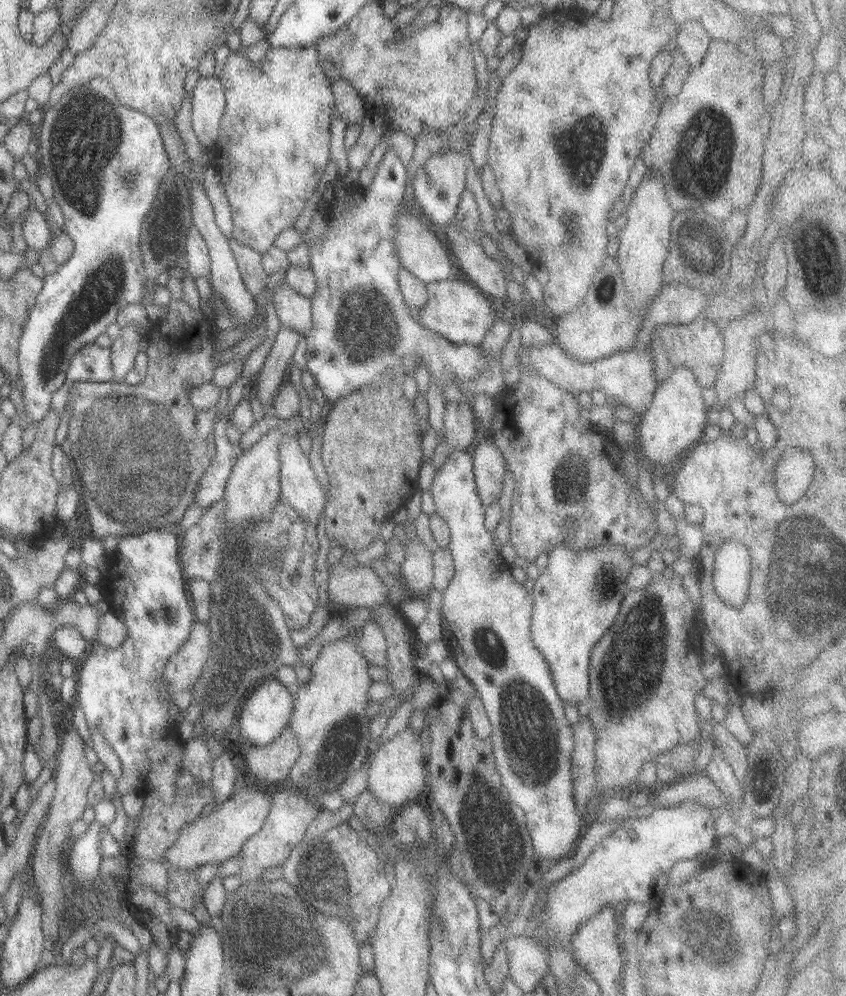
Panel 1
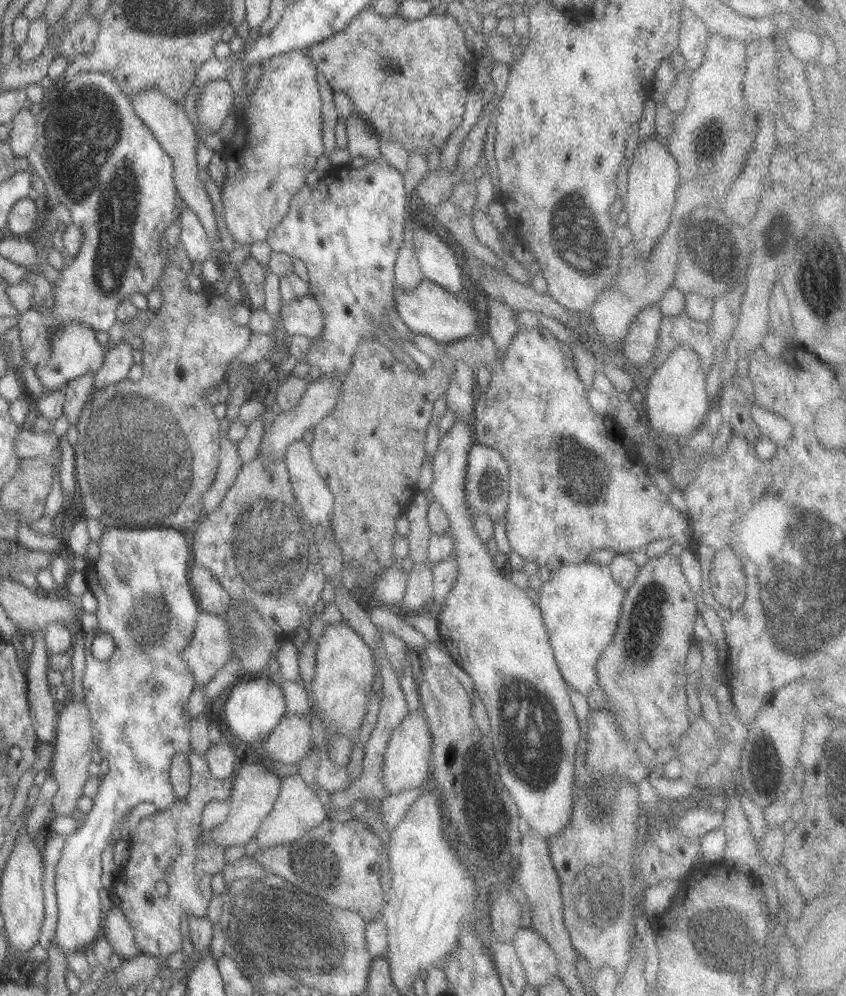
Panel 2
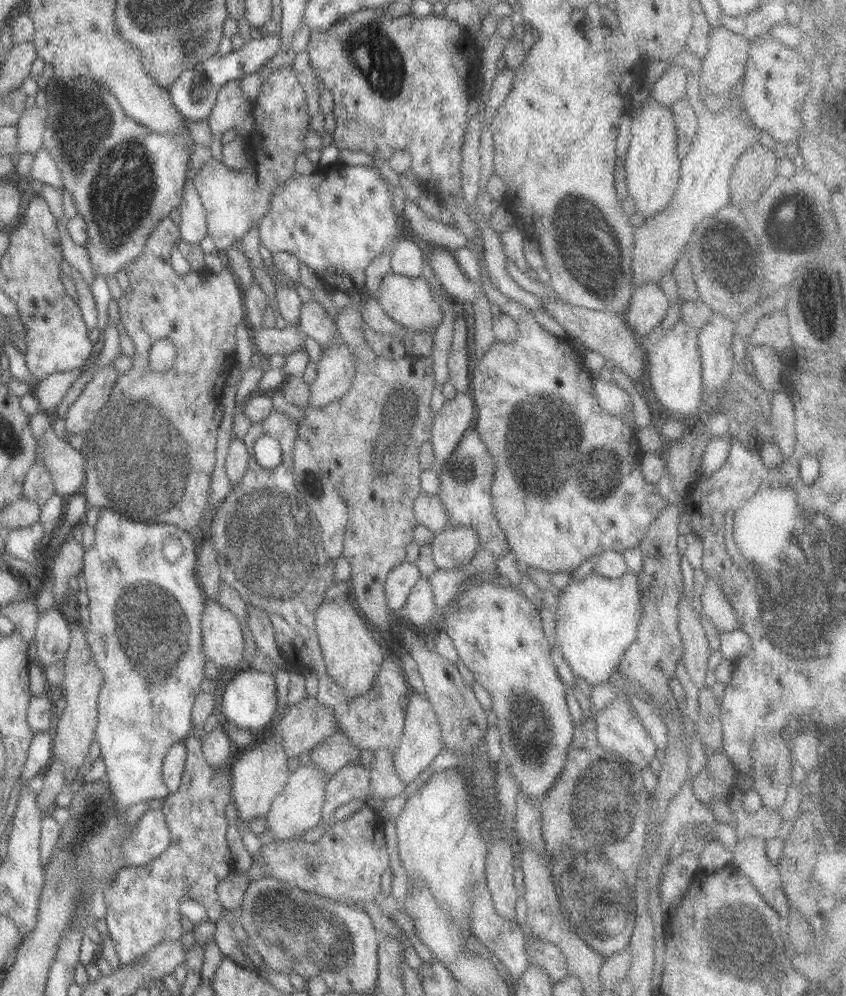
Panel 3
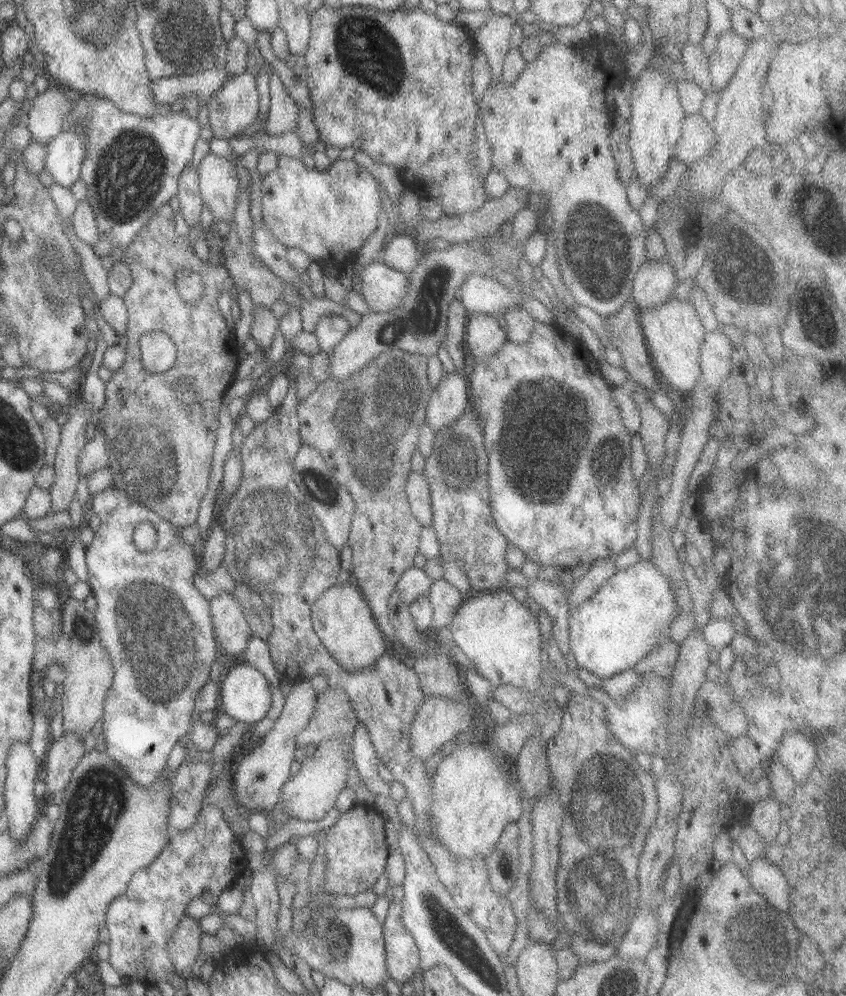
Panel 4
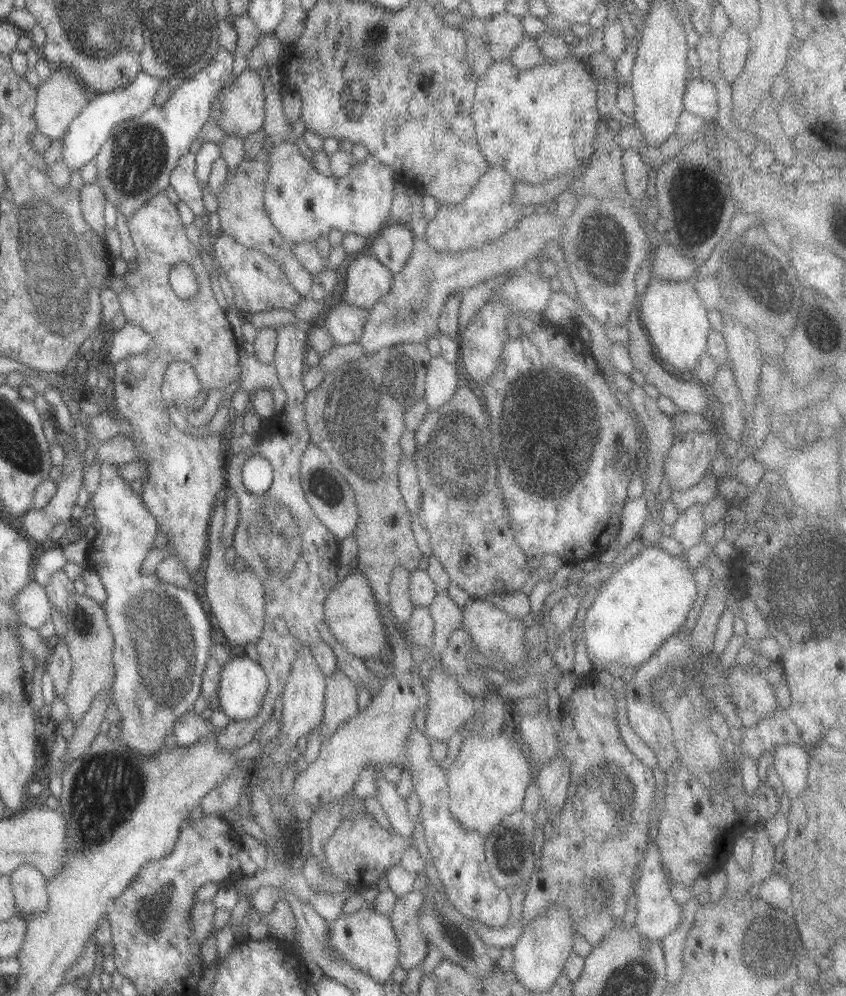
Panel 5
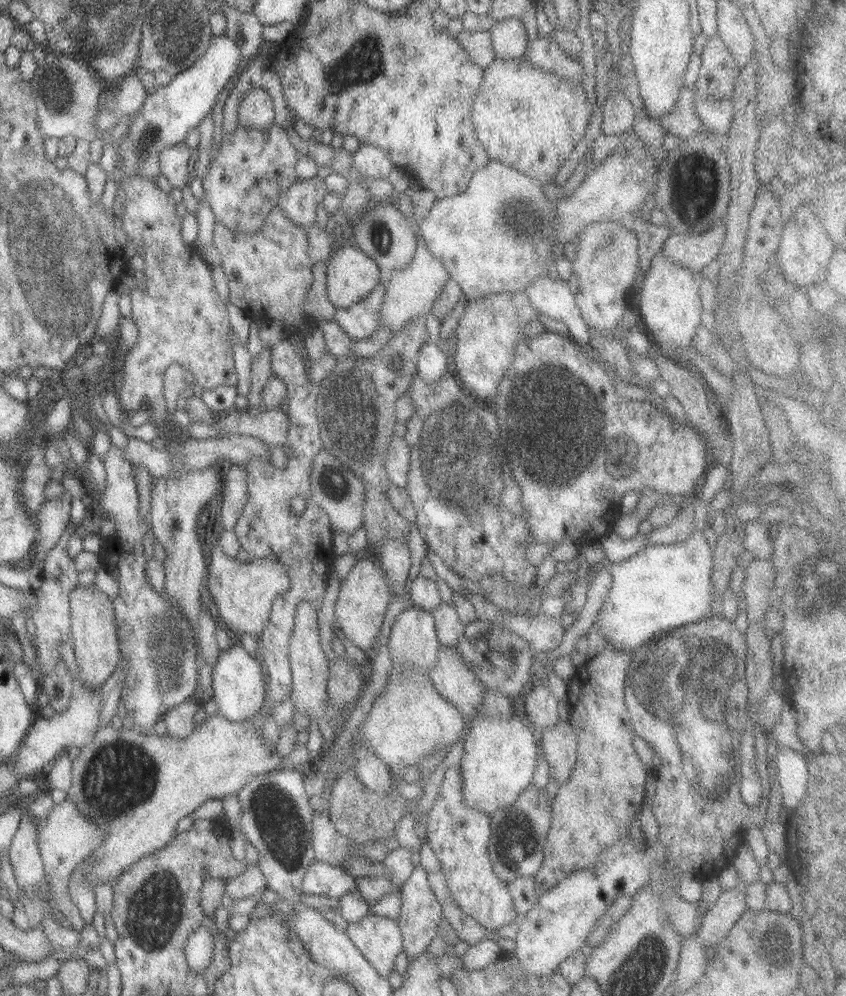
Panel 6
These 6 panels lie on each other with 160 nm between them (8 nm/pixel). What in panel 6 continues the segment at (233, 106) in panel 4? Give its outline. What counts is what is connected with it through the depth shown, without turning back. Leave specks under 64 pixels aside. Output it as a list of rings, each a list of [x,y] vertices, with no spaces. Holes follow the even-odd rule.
[[[250,88],[239,99],[237,124],[260,131],[273,124],[272,100],[264,88]]]

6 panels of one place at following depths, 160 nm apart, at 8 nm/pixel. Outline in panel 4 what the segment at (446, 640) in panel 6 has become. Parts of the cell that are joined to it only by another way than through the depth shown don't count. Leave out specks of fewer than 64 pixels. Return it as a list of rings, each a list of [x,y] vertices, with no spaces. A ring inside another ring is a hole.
[[[442,578],[432,581],[427,595],[432,610],[431,628],[438,631],[448,626],[464,598],[454,586]]]

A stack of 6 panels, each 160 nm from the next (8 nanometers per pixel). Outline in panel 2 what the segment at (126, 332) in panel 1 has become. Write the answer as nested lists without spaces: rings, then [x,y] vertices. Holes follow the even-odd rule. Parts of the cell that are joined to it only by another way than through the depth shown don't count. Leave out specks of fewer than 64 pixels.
[[[119,342],[104,351],[102,365],[93,373],[91,393],[85,404],[91,402],[91,396],[95,396],[99,388],[105,388],[107,384],[116,384],[127,379],[127,371],[133,364],[131,350],[128,343]]]

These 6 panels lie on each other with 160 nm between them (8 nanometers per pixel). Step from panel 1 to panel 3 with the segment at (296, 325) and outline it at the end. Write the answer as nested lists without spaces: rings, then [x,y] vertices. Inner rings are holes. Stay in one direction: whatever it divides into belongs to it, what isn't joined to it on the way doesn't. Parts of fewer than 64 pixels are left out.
[[[315,301],[302,304],[296,328],[304,338],[315,340],[322,348],[333,344],[330,342],[337,336],[334,320]]]

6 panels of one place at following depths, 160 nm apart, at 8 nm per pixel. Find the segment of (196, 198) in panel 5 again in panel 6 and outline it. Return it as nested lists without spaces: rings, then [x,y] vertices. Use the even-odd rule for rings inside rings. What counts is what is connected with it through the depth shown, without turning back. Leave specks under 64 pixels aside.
[[[185,143],[160,150],[158,158],[160,174],[173,188],[181,189],[186,186],[189,156],[191,153],[189,153],[189,147]]]

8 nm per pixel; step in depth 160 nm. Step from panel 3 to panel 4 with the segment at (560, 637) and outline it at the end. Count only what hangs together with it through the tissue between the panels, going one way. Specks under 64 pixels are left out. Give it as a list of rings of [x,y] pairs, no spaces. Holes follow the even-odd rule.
[[[639,559],[624,569],[618,568],[586,600],[568,609],[568,651],[577,668],[587,670],[598,678],[609,678],[618,672],[633,668],[641,660],[652,661],[660,654],[656,644],[667,634],[669,622],[676,617],[676,604],[670,581],[647,559]]]

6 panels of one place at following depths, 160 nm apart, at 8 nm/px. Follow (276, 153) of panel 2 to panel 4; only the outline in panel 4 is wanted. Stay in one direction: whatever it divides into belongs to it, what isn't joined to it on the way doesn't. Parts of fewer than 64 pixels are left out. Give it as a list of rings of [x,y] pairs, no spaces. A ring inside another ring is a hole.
[[[209,153],[199,161],[196,171],[202,206],[211,213],[212,224],[233,221],[234,206],[238,203],[234,165]]]

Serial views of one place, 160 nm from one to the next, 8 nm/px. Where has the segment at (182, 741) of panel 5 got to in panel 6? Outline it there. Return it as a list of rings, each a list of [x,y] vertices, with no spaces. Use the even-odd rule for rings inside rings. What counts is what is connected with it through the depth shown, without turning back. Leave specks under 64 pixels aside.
[[[194,699],[180,702],[170,708],[163,716],[167,729],[165,734],[179,740],[187,737],[195,726],[194,717],[196,717],[198,707],[200,707],[200,700]]]

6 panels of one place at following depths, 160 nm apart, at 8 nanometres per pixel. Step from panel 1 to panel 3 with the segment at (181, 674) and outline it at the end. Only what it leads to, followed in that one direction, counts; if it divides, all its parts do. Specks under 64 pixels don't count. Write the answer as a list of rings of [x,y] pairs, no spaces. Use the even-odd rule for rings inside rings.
[[[204,601],[200,635],[204,662],[211,662],[218,671],[240,662],[244,648],[239,622],[219,603]]]

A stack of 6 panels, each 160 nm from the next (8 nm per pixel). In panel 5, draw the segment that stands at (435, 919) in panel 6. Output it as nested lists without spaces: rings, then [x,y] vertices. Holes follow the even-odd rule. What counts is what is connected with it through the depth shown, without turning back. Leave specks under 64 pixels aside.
[[[424,871],[417,872],[411,890],[396,897],[388,910],[388,919],[398,944],[397,964],[405,971],[416,968],[428,950],[428,942],[422,937],[416,914],[429,885]]]

